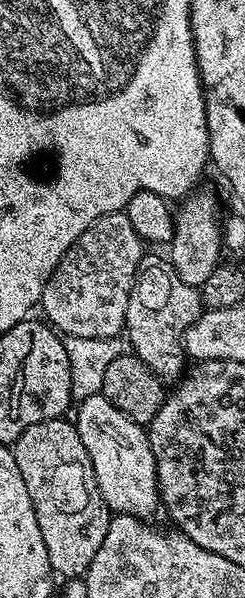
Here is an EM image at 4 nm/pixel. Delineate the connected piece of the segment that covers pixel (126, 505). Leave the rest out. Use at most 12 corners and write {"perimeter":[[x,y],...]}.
{"perimeter":[[93,391],[74,424],[113,514],[161,504],[145,426]]}

